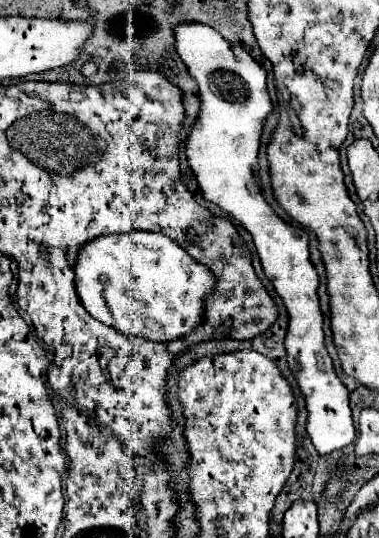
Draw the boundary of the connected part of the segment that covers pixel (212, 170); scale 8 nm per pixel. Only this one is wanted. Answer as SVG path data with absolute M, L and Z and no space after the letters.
M183 21L173 27L173 37L181 61L197 83L201 101L199 115L185 141L189 167L199 183L201 195L227 211L251 233L265 277L273 283L287 307L287 363L305 397L307 435L311 443L321 455L343 449L355 441L355 427L349 409L349 391L335 375L323 343L323 315L317 297L319 275L309 259L309 235L299 227L287 225L273 213L259 191L253 171L257 165L263 119L273 109L265 85L265 69L243 47L229 43L205 23Z

